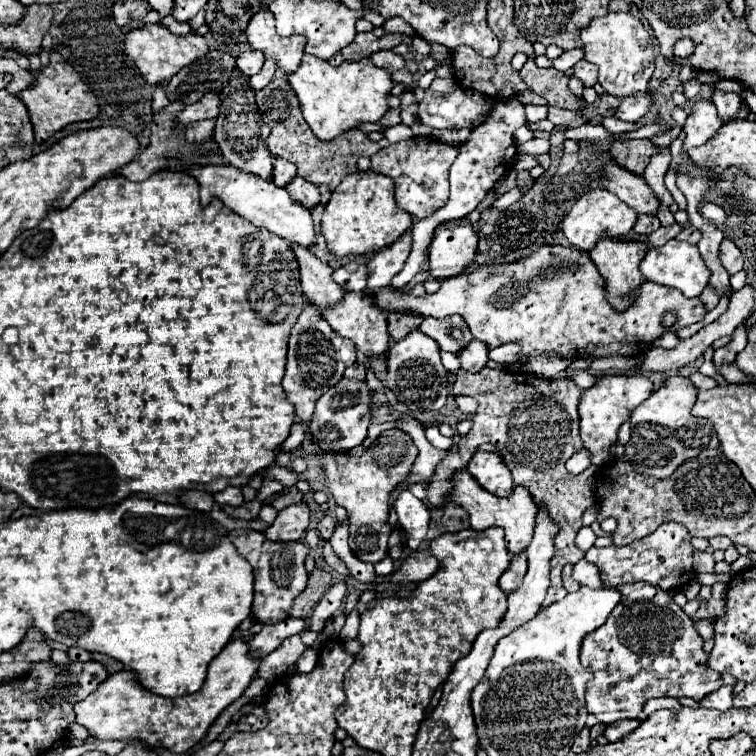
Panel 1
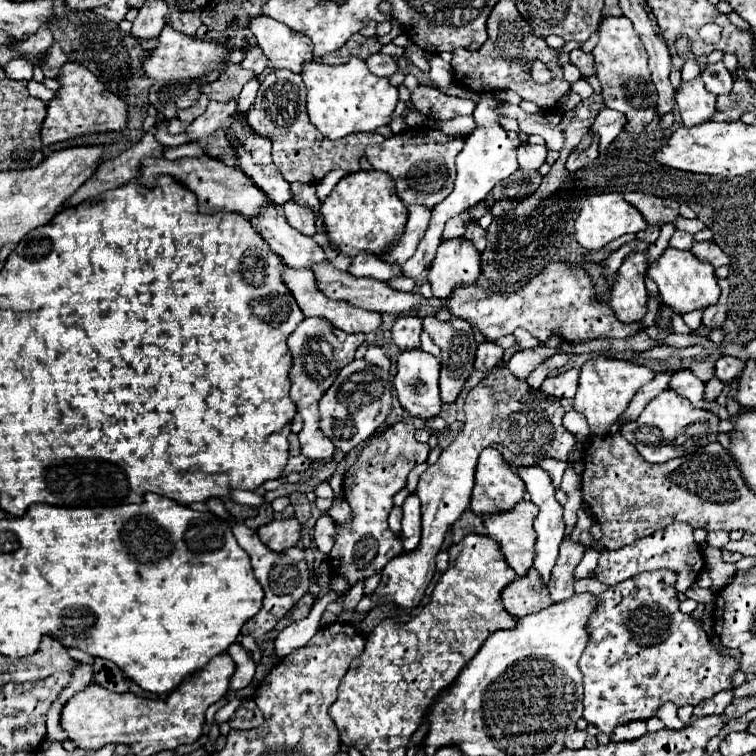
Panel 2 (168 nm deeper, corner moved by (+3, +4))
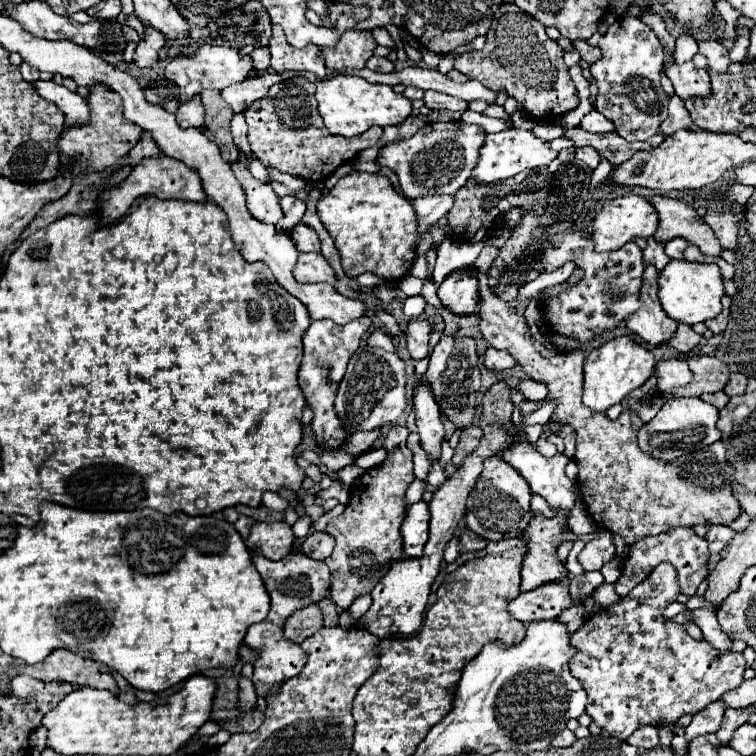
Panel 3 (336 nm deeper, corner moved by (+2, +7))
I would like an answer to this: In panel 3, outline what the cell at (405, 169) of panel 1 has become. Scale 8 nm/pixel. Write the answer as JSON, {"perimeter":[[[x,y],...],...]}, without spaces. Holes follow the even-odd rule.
{"perimeter":[[[462,121],[428,123],[410,139],[392,141],[380,147],[376,161],[390,167],[400,181],[402,193],[412,201],[426,195],[454,195],[466,185],[472,167],[476,165],[476,151],[484,143],[484,131],[478,125]]]}

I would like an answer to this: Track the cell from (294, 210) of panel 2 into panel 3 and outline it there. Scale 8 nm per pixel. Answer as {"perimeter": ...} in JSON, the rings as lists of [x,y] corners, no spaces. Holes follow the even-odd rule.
{"perimeter":[[[298,223],[292,235],[298,251],[320,251],[320,239],[314,229],[310,229],[306,223]]]}

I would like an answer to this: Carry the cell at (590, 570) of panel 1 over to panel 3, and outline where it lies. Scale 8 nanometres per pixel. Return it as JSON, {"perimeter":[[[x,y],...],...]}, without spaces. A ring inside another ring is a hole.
{"perimeter":[[[660,563],[626,597],[602,607],[570,637],[578,649],[570,659],[570,673],[588,693],[586,713],[610,737],[624,741],[640,725],[676,723],[680,715],[694,715],[744,681],[742,653],[718,651],[706,639],[690,637],[680,623],[662,615],[678,595],[676,569]]]}

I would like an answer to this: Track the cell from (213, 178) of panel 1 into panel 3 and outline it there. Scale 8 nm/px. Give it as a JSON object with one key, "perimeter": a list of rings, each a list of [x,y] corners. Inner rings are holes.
{"perimeter":[[[148,157],[142,159],[132,173],[128,175],[128,179],[124,179],[124,183],[120,183],[120,187],[116,187],[116,191],[112,191],[112,195],[108,195],[108,199],[104,199],[104,203],[100,203],[100,215],[102,215],[102,223],[112,223],[118,217],[126,215],[126,211],[130,209],[130,205],[134,203],[136,197],[140,195],[154,195],[160,199],[184,199],[184,201],[208,201],[204,189],[202,189],[202,181],[198,177],[196,169],[190,169],[188,165],[172,159],[172,157]]]}

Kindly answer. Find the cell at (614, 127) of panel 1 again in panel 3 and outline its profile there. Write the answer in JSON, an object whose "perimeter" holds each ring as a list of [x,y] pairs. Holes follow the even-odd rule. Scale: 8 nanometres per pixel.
{"perimeter":[[[580,147],[580,149],[576,149],[576,159],[584,161],[590,169],[596,169],[598,163],[600,163],[600,155],[592,147]]]}

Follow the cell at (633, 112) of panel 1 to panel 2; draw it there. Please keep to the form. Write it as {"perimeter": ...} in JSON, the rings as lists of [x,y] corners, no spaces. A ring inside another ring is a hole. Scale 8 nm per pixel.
{"perimeter":[[[603,108],[593,126],[591,126],[591,132],[595,136],[599,136],[599,152],[605,152],[609,148],[609,144],[619,136],[619,132],[623,130],[623,124],[625,124],[625,116],[615,112],[615,110],[609,110],[609,108]]]}

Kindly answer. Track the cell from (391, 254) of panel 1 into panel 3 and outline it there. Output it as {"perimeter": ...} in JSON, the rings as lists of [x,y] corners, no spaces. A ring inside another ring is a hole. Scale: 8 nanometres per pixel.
{"perimeter":[[[440,195],[440,197],[422,197],[422,199],[414,199],[414,211],[416,211],[416,219],[418,219],[418,243],[424,239],[424,235],[430,231],[430,227],[444,217],[450,207],[454,203],[454,197],[450,195]]]}

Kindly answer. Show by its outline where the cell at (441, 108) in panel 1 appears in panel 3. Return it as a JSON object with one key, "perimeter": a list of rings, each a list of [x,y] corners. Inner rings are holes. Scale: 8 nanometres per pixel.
{"perimeter":[[[426,91],[422,101],[428,109],[448,109],[448,111],[458,111],[458,113],[464,113],[468,109],[466,101],[438,93],[438,91]]]}

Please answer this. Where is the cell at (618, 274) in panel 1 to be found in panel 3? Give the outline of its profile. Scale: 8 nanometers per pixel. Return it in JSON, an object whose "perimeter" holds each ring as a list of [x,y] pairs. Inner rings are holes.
{"perimeter":[[[646,265],[644,267],[644,275],[642,275],[642,287],[640,287],[640,309],[630,313],[624,323],[626,327],[640,335],[644,341],[652,343],[652,345],[658,345],[658,343],[666,343],[678,323],[674,323],[674,319],[670,319],[666,315],[666,311],[660,307],[660,301],[658,301],[658,273],[656,273],[656,267],[654,265]]]}

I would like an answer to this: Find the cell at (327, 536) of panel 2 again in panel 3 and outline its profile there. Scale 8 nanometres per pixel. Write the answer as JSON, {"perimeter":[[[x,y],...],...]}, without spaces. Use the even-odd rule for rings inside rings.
{"perimeter":[[[314,531],[314,533],[310,533],[304,539],[302,551],[304,551],[304,555],[308,555],[312,559],[320,559],[322,561],[322,559],[326,559],[332,553],[334,541],[336,539],[330,533],[326,533],[326,531]]]}

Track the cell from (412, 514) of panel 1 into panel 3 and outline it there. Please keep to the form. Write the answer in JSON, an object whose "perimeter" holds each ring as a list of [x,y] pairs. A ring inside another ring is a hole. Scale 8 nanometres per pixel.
{"perimeter":[[[418,501],[408,507],[404,523],[402,523],[402,537],[404,537],[404,553],[406,557],[420,557],[424,543],[428,539],[428,503]]]}

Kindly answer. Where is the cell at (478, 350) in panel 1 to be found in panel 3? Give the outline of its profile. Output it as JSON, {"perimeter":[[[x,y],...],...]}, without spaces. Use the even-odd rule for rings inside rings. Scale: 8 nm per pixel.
{"perimeter":[[[488,347],[486,353],[484,353],[484,367],[486,369],[492,369],[492,371],[504,371],[504,369],[510,369],[514,367],[514,357],[508,353],[508,351],[498,351],[498,349],[492,349]]]}

